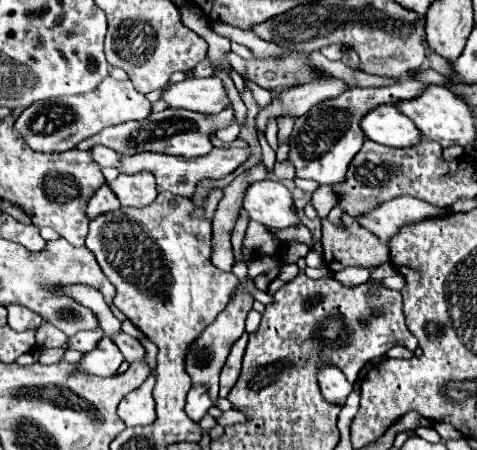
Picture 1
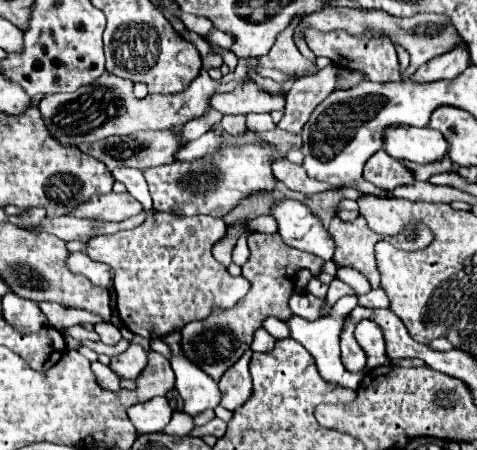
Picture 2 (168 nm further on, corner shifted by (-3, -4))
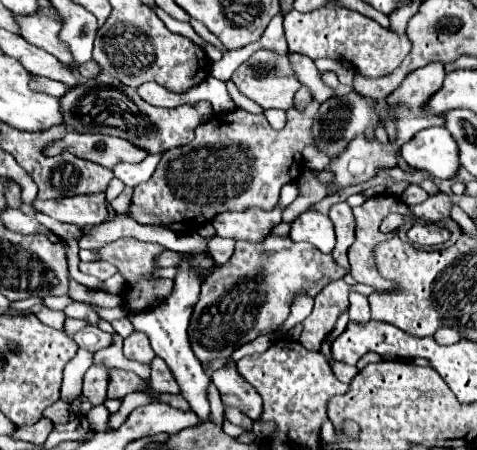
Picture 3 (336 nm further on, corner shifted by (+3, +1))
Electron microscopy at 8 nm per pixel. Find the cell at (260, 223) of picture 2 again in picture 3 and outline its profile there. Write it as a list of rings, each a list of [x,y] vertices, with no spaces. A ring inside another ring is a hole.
[[[306,174],[304,178],[298,180],[298,186],[302,188],[302,194],[284,210],[282,220],[284,222],[292,222],[296,216],[300,216],[304,210],[308,210],[314,202],[318,202],[320,198],[324,198],[326,188],[324,184],[320,184],[316,178],[312,178],[310,174]]]

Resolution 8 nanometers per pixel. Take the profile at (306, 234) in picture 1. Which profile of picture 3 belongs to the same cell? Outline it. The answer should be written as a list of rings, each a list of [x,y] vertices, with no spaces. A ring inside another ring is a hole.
[[[266,236],[262,242],[238,240],[232,258],[210,274],[190,318],[190,344],[196,358],[208,364],[218,358],[230,358],[236,348],[260,334],[274,332],[290,314],[292,298],[300,292],[316,296],[322,286],[346,274],[330,254],[310,244],[290,242],[288,236]]]

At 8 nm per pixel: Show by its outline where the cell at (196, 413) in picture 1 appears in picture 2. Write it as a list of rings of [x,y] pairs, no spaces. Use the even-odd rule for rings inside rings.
[[[176,329],[168,333],[162,341],[170,349],[170,363],[176,375],[176,391],[184,399],[184,411],[188,415],[198,415],[204,409],[214,409],[220,403],[222,393],[218,389],[218,383],[212,381],[184,355],[180,339],[180,331]]]

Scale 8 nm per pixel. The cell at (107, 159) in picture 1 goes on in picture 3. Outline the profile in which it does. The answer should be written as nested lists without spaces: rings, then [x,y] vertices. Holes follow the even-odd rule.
[[[158,152],[158,154],[146,156],[140,164],[118,164],[118,166],[114,166],[114,176],[118,180],[122,180],[126,186],[136,188],[138,184],[146,182],[152,176],[152,172],[154,172],[156,164],[160,162],[160,158],[162,158],[162,154]]]

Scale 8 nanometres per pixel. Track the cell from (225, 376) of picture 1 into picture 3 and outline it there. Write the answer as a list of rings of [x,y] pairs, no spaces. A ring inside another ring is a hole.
[[[230,360],[226,366],[214,370],[212,382],[220,390],[222,402],[228,402],[230,406],[240,408],[252,420],[258,418],[258,414],[262,412],[262,398],[258,396],[254,386],[250,382],[246,382],[244,376],[240,376],[234,360]]]

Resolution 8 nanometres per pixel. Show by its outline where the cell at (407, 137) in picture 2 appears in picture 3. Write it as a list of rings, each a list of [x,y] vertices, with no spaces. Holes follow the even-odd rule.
[[[442,126],[418,132],[400,148],[400,154],[412,168],[426,170],[436,178],[452,178],[460,166],[458,146]]]

